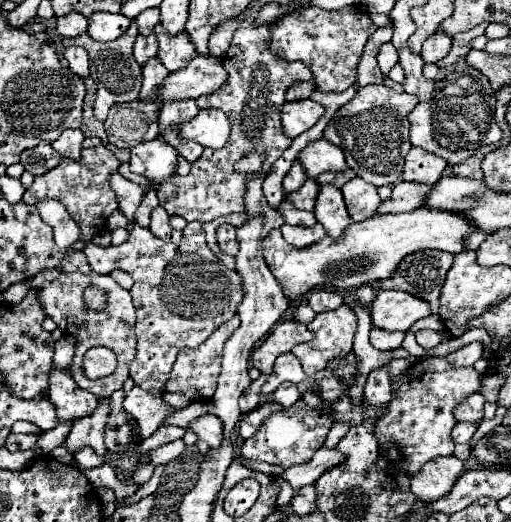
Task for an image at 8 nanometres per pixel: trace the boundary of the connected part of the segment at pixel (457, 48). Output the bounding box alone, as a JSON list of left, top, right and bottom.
[437,23,485,67]

